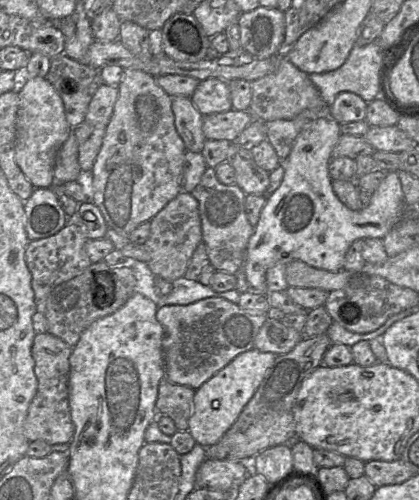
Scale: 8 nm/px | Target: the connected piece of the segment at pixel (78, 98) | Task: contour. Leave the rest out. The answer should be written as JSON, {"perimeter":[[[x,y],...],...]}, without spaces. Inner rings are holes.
{"perimeter":[[[63,53],[51,59],[45,78],[61,97],[66,120],[73,132],[73,128],[84,122],[89,103],[102,84],[99,70]]]}

